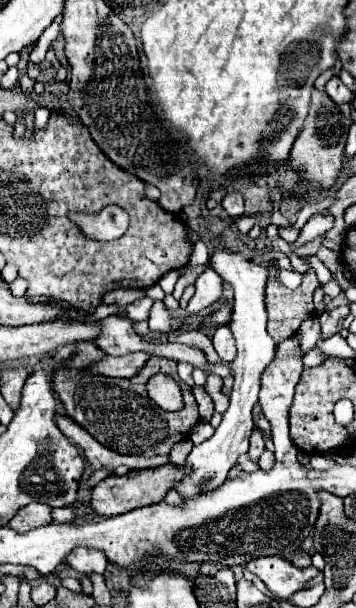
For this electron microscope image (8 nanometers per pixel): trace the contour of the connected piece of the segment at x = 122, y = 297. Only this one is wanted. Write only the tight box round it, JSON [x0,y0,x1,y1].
[107,291,145,317]

